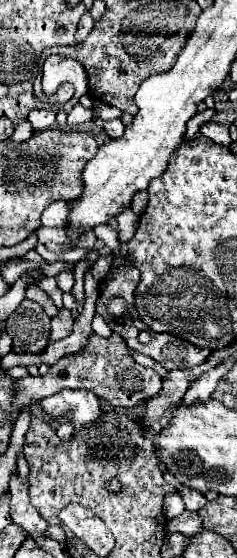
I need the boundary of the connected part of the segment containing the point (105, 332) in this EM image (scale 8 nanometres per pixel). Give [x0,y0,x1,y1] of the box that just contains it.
[92,314,113,338]

